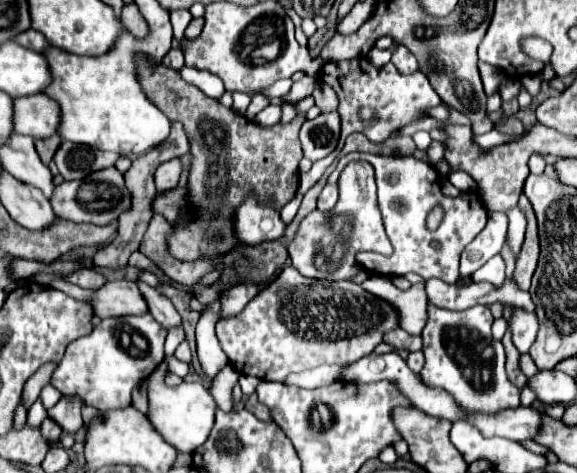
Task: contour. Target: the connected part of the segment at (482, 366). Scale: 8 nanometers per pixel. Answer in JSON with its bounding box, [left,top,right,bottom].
[420,303,520,413]

